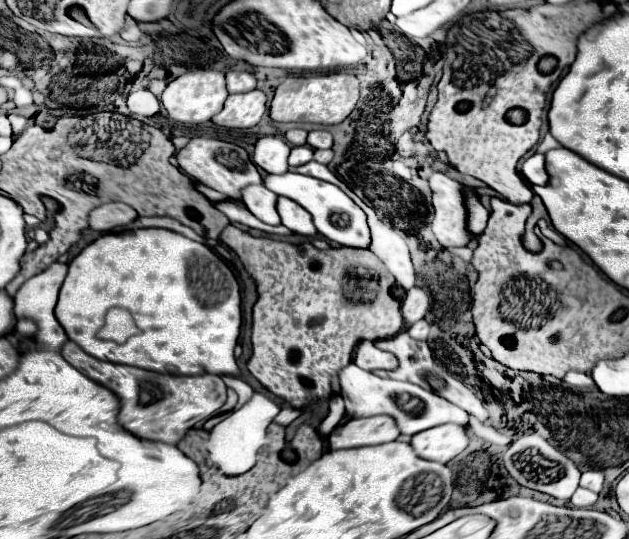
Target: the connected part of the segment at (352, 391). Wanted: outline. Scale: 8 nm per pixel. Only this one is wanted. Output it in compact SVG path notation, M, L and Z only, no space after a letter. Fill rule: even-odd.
M354 362L348 364L344 370L340 370L340 386L342 386L342 398L346 402L346 416L348 418L388 414L396 420L400 432L406 436L414 436L422 430L428 430L432 426L440 426L446 422L468 426L468 418L470 418L468 412L458 408L456 404L448 402L446 398L442 398L430 390L424 390L420 386L414 386L410 382L380 378L368 370L358 368Z

